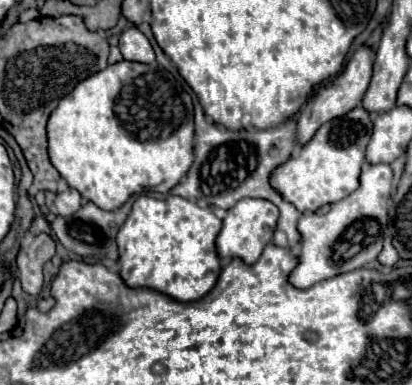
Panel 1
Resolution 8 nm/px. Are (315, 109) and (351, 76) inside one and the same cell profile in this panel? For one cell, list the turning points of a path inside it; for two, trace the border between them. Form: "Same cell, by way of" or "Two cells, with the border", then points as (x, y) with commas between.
Same cell, by way of (331, 91)

